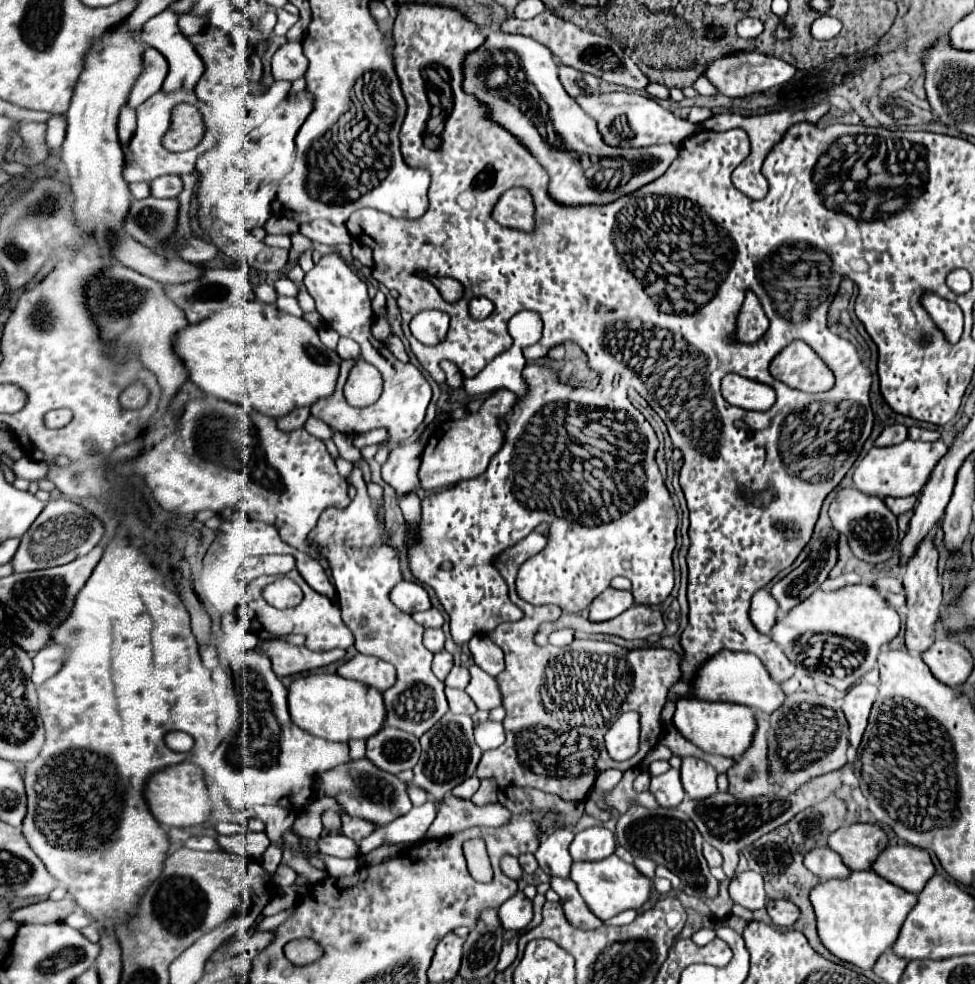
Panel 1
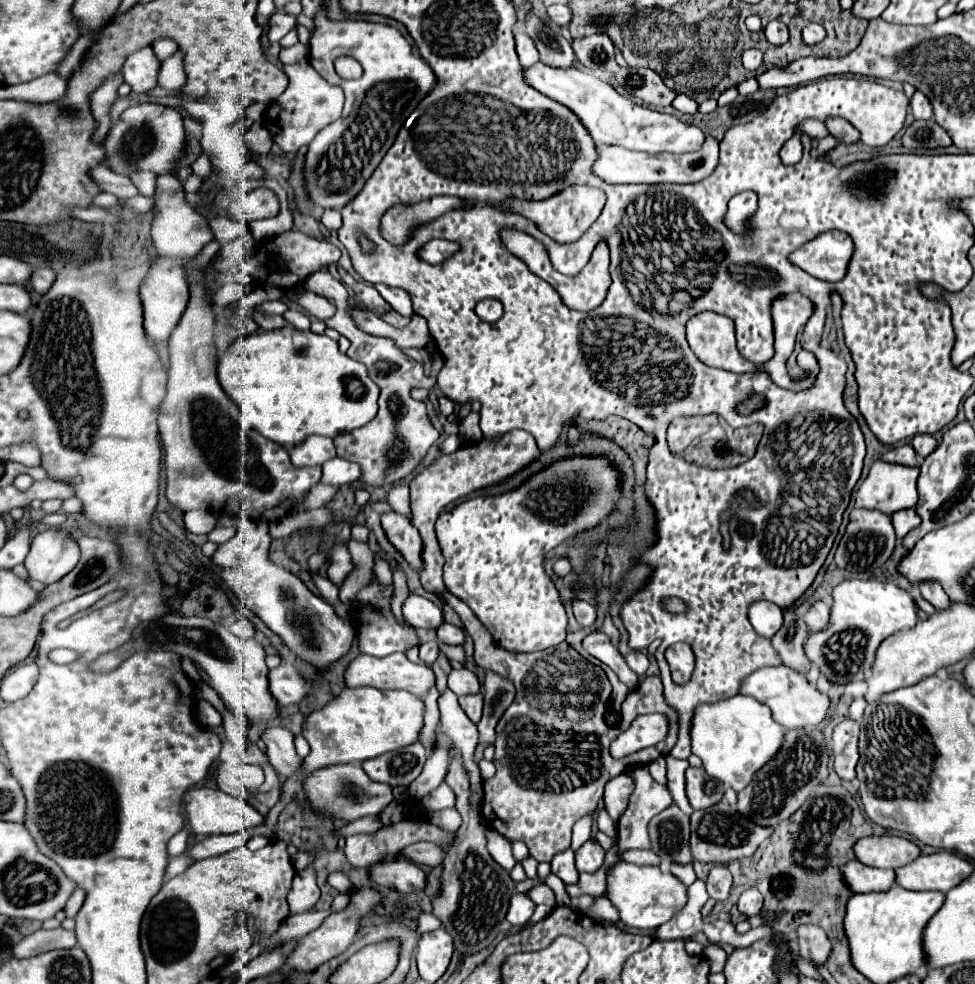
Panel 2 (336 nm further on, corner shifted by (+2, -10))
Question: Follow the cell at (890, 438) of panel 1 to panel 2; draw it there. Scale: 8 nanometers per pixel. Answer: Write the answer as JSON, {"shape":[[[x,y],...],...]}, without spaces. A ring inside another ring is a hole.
{"shape":[[[904,443],[904,445],[898,445],[898,447],[892,447],[890,451],[886,451],[882,455],[884,461],[888,463],[900,463],[900,465],[918,465],[918,457],[916,457],[916,451],[912,449],[912,445]]]}

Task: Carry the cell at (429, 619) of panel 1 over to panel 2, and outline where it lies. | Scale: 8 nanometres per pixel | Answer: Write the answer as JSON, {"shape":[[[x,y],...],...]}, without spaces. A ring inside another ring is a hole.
{"shape":[[[442,623],[436,631],[436,637],[440,643],[448,643],[448,645],[462,645],[464,643],[462,629],[452,623]]]}

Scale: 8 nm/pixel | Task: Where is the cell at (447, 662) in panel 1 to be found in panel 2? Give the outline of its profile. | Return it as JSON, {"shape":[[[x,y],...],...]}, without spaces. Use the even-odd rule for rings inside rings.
{"shape":[[[444,689],[438,697],[440,707],[440,731],[450,737],[450,741],[460,749],[464,757],[464,769],[468,769],[470,785],[472,785],[472,809],[480,813],[482,805],[482,777],[480,769],[474,763],[474,749],[478,743],[478,731],[476,725],[466,717],[466,713],[458,705],[456,693],[450,689]]]}

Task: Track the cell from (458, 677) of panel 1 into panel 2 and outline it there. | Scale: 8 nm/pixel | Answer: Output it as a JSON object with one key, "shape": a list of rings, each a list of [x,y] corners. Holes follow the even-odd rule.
{"shape":[[[470,669],[452,671],[448,675],[448,687],[456,695],[474,695],[474,693],[480,693],[480,681],[478,681],[478,677]]]}

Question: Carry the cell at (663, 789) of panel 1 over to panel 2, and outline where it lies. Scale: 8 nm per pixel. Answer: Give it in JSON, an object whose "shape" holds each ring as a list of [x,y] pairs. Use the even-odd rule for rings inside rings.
{"shape":[[[638,765],[628,771],[634,781],[636,789],[630,797],[628,809],[618,821],[618,845],[620,853],[626,849],[648,849],[650,839],[646,825],[648,821],[668,809],[672,805],[672,795],[666,785],[660,785],[652,779],[646,765]]]}

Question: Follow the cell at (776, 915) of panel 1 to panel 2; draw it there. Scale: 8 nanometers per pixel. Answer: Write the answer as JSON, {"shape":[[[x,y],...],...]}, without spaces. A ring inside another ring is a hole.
{"shape":[[[800,925],[798,931],[798,951],[806,961],[816,961],[816,963],[826,963],[830,955],[830,939],[818,925]]]}

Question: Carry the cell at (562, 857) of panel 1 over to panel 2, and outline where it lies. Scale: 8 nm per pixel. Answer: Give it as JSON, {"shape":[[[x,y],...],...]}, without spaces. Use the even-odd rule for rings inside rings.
{"shape":[[[572,849],[556,853],[556,857],[552,859],[552,873],[556,877],[560,877],[566,885],[572,885],[578,881],[578,871],[574,867],[574,851]]]}

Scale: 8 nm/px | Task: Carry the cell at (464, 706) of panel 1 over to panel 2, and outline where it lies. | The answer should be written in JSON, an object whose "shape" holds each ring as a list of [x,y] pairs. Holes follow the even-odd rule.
{"shape":[[[466,695],[466,697],[460,697],[458,699],[460,707],[464,709],[464,713],[468,715],[468,719],[472,723],[478,723],[480,721],[480,715],[482,715],[482,695]]]}

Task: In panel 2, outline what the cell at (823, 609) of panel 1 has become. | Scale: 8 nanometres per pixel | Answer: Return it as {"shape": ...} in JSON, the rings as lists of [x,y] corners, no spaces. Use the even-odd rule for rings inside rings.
{"shape":[[[848,579],[848,581],[842,581],[840,585],[836,585],[832,595],[834,595],[834,605],[832,605],[832,615],[830,615],[828,625],[824,629],[816,631],[814,635],[810,635],[804,643],[804,651],[806,651],[808,659],[818,669],[828,669],[828,661],[824,657],[824,647],[826,647],[826,641],[836,633],[840,635],[844,631],[858,631],[858,633],[854,633],[854,653],[856,653],[856,657],[860,657],[860,673],[864,673],[864,669],[872,669],[872,663],[876,659],[876,649],[886,637],[890,637],[892,633],[898,633],[900,629],[914,627],[918,621],[916,603],[914,603],[912,595],[908,591],[896,587],[894,583]]]}

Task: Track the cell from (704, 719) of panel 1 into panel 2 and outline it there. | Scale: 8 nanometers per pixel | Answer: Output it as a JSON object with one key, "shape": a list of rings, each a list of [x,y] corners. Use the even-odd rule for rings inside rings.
{"shape":[[[736,695],[712,705],[698,705],[692,717],[692,753],[702,759],[702,767],[708,775],[720,779],[734,791],[742,791],[752,775],[770,761],[780,749],[784,727],[780,727],[766,705],[752,697]]]}

